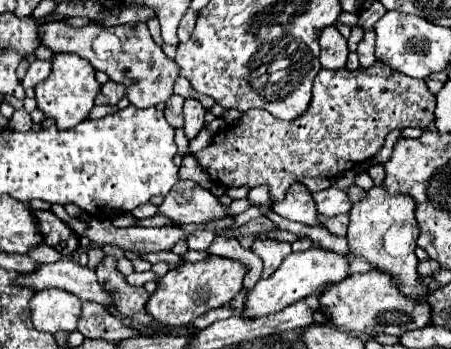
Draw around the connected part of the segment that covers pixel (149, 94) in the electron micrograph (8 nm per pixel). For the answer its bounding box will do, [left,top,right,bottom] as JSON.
[41,22,179,108]

